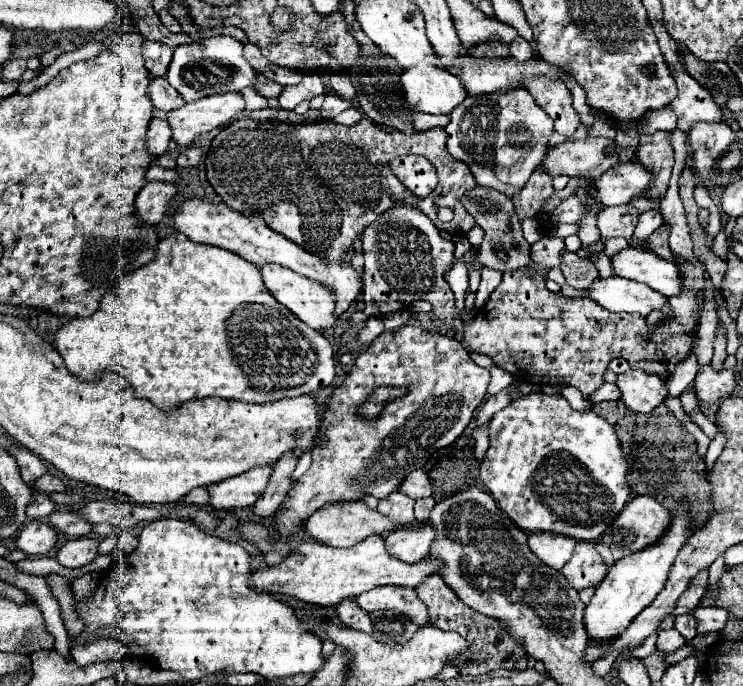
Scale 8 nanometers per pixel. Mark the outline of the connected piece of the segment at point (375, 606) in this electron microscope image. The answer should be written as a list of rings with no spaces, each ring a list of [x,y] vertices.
[[[376,587],[368,593],[354,597],[354,603],[364,611],[400,611],[410,615],[416,625],[428,625],[428,611],[416,597],[414,589]]]

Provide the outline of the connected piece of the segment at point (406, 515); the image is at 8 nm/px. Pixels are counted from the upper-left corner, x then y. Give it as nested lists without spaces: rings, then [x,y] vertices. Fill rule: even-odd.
[[[396,491],[390,493],[386,499],[380,501],[378,511],[392,517],[392,521],[396,521],[398,525],[412,525],[416,523],[414,519],[414,499],[410,499],[408,495]]]

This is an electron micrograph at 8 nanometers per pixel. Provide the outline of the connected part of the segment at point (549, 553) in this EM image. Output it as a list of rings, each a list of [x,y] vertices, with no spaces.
[[[532,533],[528,537],[528,545],[536,553],[536,557],[540,557],[540,561],[554,569],[562,569],[562,565],[570,561],[576,541],[572,537],[554,533]]]

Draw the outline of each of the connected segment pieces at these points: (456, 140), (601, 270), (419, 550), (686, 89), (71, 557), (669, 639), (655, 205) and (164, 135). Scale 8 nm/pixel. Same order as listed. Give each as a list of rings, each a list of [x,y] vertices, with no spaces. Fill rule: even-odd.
[[[518,87],[506,93],[468,95],[450,113],[450,123],[444,131],[448,137],[448,153],[464,161],[480,185],[512,197],[540,165],[540,157],[544,157],[544,149],[548,149],[550,135],[554,133],[554,121],[536,105],[526,89]]]
[[[603,251],[592,252],[589,258],[597,268],[600,277],[608,278],[615,276],[612,271],[610,258]]]
[[[400,529],[400,533],[390,533],[386,537],[386,551],[390,553],[390,557],[408,565],[426,559],[430,545],[432,545],[432,529]]]
[[[672,69],[672,77],[676,81],[678,95],[670,101],[670,107],[676,113],[680,131],[688,133],[690,125],[696,121],[720,123],[724,119],[722,109],[714,103],[712,95],[700,83],[696,83],[696,79],[682,69]]]
[[[80,537],[60,547],[56,561],[66,569],[78,569],[94,561],[96,551],[98,551],[98,541],[94,537]]]
[[[668,629],[668,631],[660,631],[660,633],[658,633],[658,643],[656,643],[656,647],[658,647],[660,651],[664,651],[664,653],[676,651],[676,649],[680,649],[680,647],[684,647],[684,645],[686,645],[686,641],[684,641],[684,637],[682,637],[676,629]]]
[[[638,197],[632,201],[632,205],[637,209],[638,213],[644,213],[650,209],[659,209],[662,199],[650,200],[646,197]]]
[[[152,119],[150,127],[148,127],[148,139],[146,139],[148,151],[154,157],[164,155],[168,149],[168,143],[170,143],[170,135],[172,135],[172,131],[170,131],[170,125],[166,119]]]

